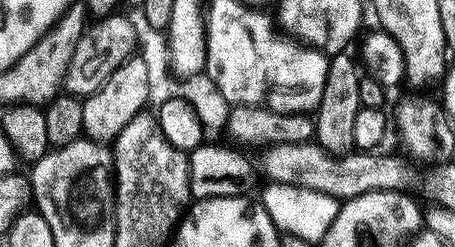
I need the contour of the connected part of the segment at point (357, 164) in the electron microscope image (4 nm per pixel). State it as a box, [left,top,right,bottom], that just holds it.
[264,142,408,201]

